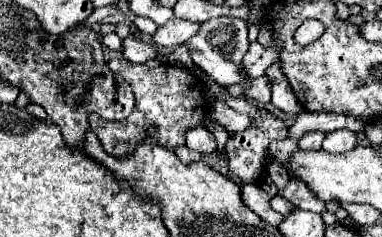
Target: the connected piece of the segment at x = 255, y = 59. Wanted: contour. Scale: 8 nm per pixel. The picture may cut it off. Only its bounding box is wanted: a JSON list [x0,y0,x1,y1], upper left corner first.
[241,42,281,78]

